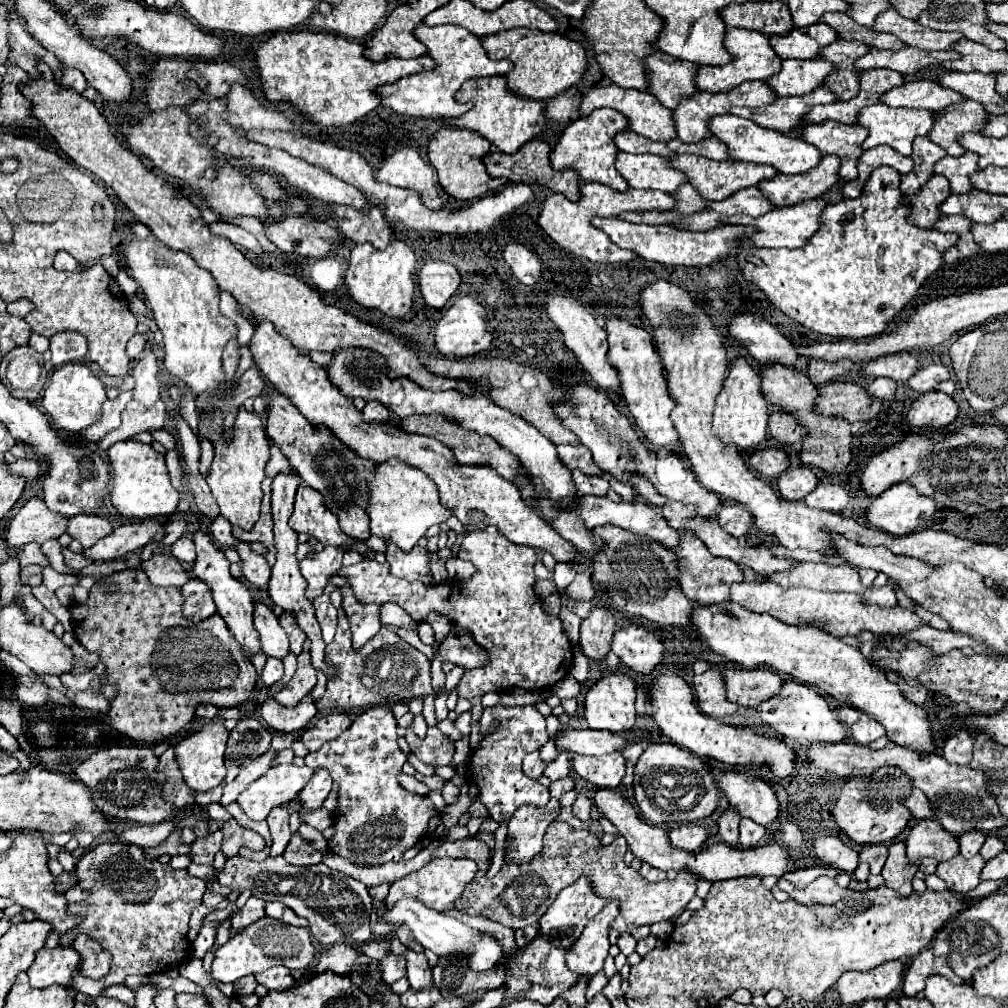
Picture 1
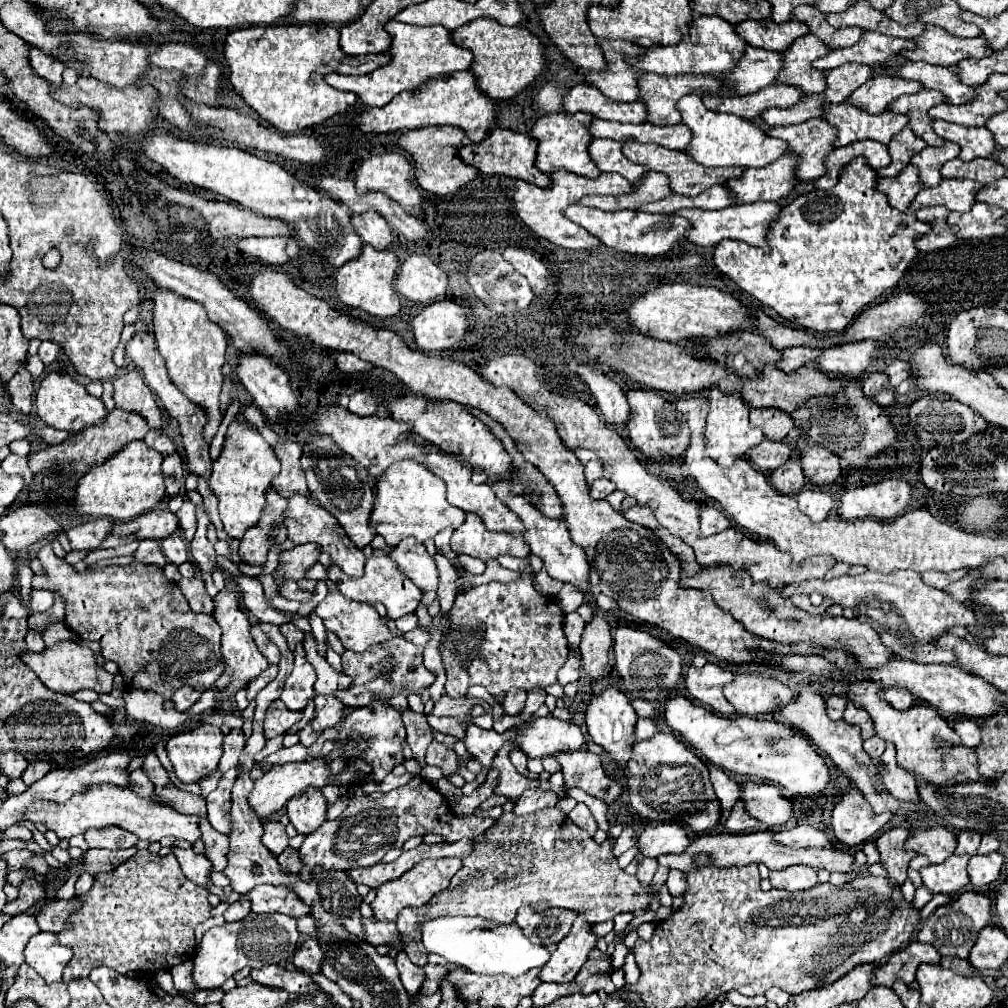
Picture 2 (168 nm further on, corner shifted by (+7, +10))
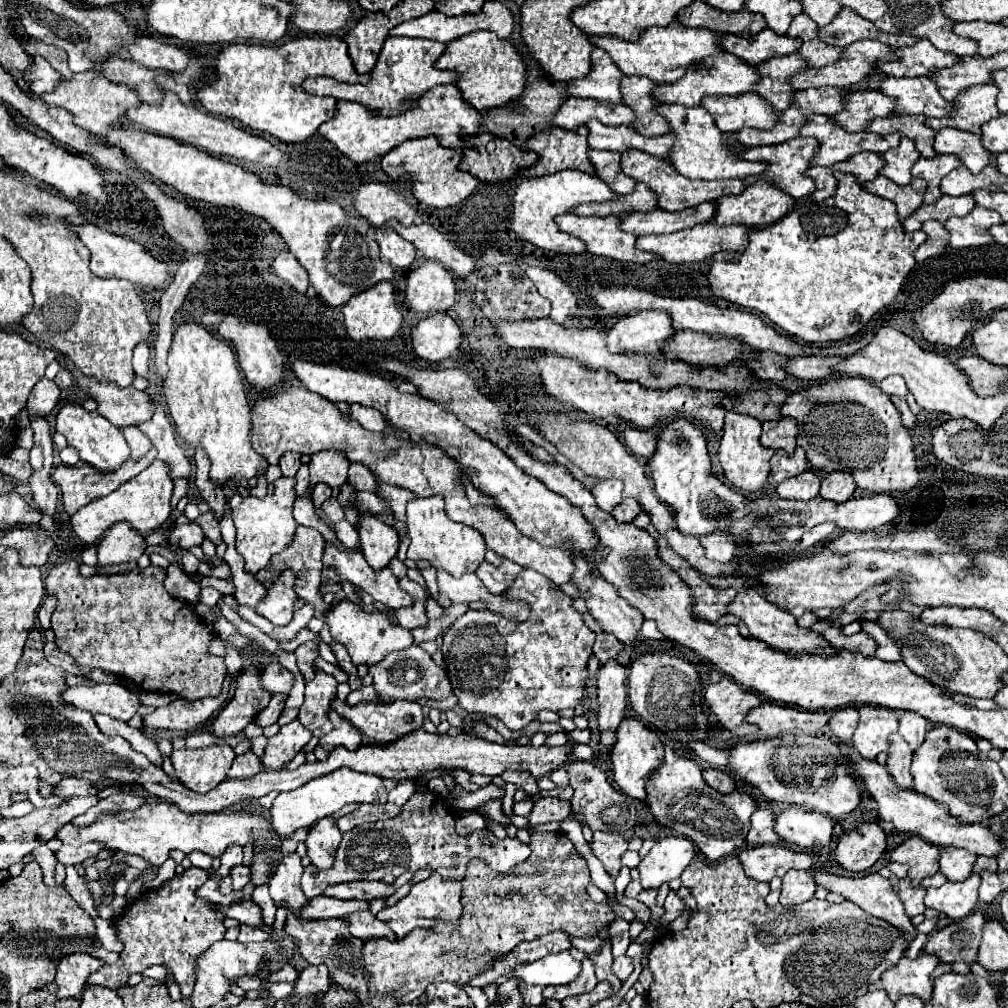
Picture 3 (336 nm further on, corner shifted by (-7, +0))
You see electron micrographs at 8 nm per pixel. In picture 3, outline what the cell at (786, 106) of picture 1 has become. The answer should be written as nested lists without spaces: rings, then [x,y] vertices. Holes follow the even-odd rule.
[[[755,93],[737,97],[705,97],[699,105],[711,113],[715,125],[723,133],[735,133],[743,127],[771,129],[777,123],[775,109]]]

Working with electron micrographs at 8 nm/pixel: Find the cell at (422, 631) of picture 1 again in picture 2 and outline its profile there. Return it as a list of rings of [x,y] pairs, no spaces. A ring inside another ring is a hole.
[[[413,629],[413,631],[407,631],[407,633],[403,633],[403,637],[405,639],[409,639],[411,643],[415,643],[415,645],[419,645],[419,647],[425,647],[427,645],[427,641],[431,639],[431,635],[429,635],[429,631],[423,631],[423,629]]]

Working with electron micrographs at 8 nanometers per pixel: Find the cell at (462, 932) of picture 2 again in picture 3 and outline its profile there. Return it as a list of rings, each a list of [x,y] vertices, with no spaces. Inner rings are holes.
[[[569,951],[547,955],[535,963],[525,963],[515,969],[515,977],[533,985],[567,985],[581,973],[581,961],[573,959]]]

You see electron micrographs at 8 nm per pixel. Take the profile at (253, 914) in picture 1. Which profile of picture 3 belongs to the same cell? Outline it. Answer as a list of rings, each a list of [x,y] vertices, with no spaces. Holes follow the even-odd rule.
[[[241,925],[241,933],[239,933],[239,943],[249,943],[249,941],[267,941],[269,939],[269,933],[267,931],[261,931],[257,927],[247,927],[247,925]]]

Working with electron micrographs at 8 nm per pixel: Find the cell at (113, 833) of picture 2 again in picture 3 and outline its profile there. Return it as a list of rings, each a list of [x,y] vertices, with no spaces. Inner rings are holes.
[[[87,843],[81,847],[71,847],[71,845],[63,845],[59,851],[55,851],[57,863],[61,865],[81,865],[85,859],[97,857],[101,843]]]

